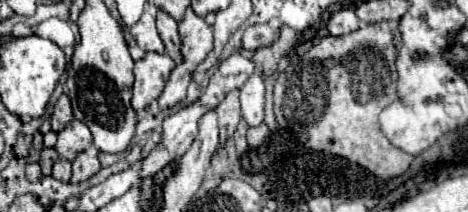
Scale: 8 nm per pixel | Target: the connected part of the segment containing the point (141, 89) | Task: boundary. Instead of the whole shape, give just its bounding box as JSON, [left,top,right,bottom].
[131,52,175,112]

